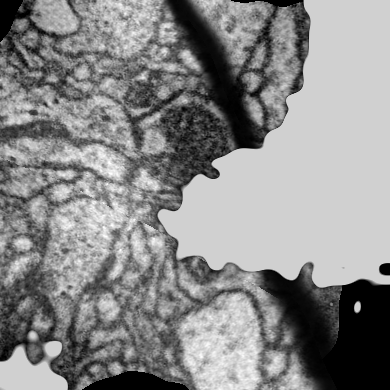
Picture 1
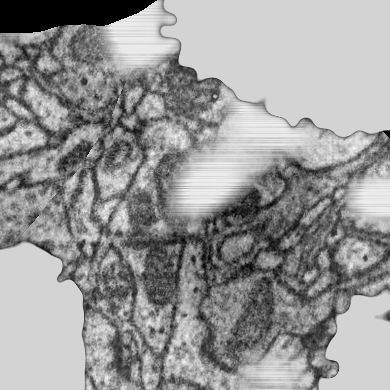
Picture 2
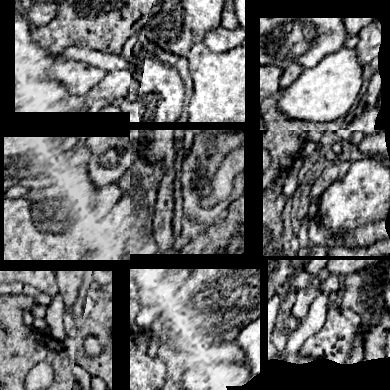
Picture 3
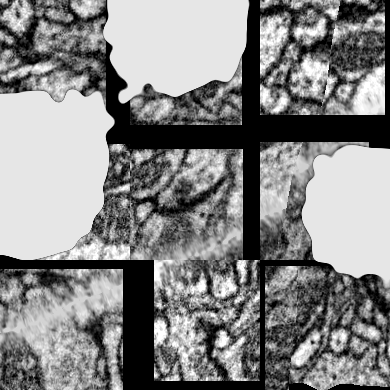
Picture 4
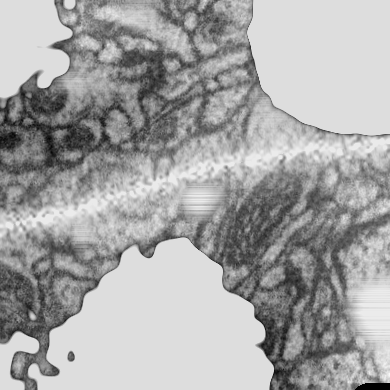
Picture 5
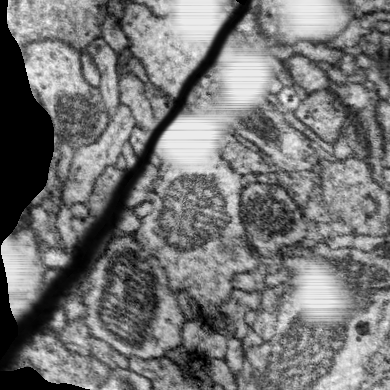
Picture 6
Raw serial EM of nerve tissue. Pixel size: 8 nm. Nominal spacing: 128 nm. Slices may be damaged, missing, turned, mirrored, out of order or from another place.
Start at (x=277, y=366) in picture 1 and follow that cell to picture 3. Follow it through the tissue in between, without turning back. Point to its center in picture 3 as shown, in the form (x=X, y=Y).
(x=290, y=74)

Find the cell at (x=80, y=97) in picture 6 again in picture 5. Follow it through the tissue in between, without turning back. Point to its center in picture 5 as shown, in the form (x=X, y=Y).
(x=245, y=18)

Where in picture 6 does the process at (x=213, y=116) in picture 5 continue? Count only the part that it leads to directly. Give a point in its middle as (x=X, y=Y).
(x=132, y=92)

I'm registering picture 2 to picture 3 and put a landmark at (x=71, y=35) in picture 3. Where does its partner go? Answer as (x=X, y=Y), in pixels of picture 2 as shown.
(x=69, y=77)

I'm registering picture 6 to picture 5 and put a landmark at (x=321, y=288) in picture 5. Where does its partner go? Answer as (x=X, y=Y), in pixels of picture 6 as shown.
(x=320, y=57)

